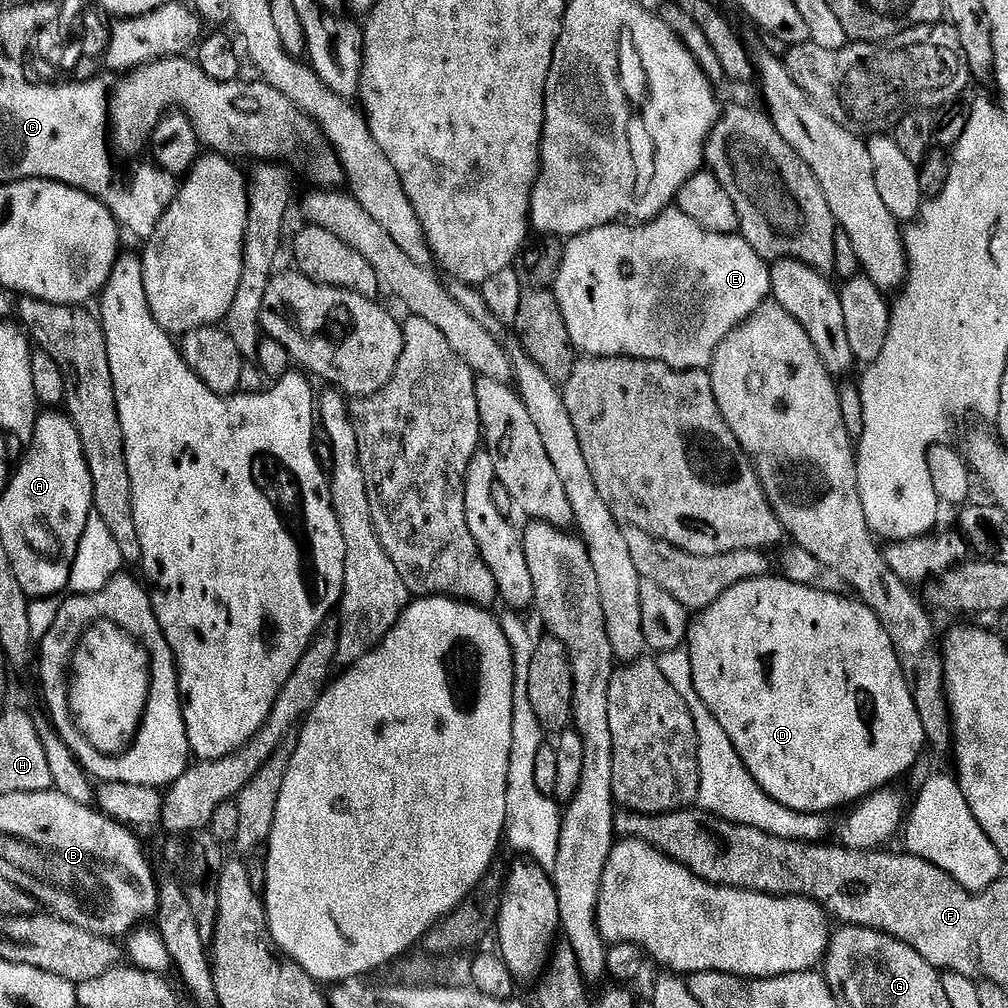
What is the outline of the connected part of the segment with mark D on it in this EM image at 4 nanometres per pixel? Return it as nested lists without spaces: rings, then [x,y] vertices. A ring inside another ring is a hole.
[[[765,574],[753,580],[738,582],[738,586],[730,586],[730,590],[726,590],[710,607],[697,615],[700,616],[697,620],[695,617],[689,623],[686,647],[690,654],[694,690],[698,690],[698,698],[706,702],[710,714],[718,718],[718,726],[722,726],[722,730],[726,730],[726,735],[730,737],[730,742],[734,742],[738,758],[742,758],[746,770],[750,770],[750,774],[767,796],[795,812],[832,814],[835,808],[847,809],[865,796],[895,785],[899,776],[904,778],[909,775],[917,761],[925,755],[923,752],[926,752],[922,718],[918,718],[914,698],[910,698],[910,686],[906,686],[906,680],[902,678],[902,668],[898,666],[890,636],[886,634],[874,610],[861,604],[859,599],[848,600],[847,595],[822,594],[822,590],[798,586],[784,579],[783,575],[772,575]]]

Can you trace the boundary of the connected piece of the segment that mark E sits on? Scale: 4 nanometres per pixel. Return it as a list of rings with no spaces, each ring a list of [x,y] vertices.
[[[672,206],[669,207],[667,212],[661,212],[660,215],[655,216],[652,220],[645,220],[643,222],[636,222],[629,226],[624,222],[617,222],[614,224],[607,224],[605,228],[595,228],[589,232],[583,232],[580,236],[571,237],[565,243],[564,257],[562,258],[562,270],[558,270],[558,278],[556,279],[556,287],[554,289],[556,294],[556,300],[560,303],[560,309],[562,310],[562,318],[566,318],[566,330],[570,334],[572,339],[572,347],[577,353],[583,354],[585,357],[591,358],[593,356],[628,356],[632,360],[653,360],[654,362],[662,362],[666,366],[671,368],[677,368],[680,372],[695,372],[697,370],[708,370],[712,367],[712,359],[714,354],[718,350],[718,346],[722,346],[722,342],[732,331],[736,329],[742,322],[749,320],[756,311],[765,304],[765,302],[771,297],[772,294],[772,270],[769,261],[766,261],[760,257],[757,252],[748,242],[744,240],[744,237],[739,234],[733,234],[727,236],[726,234],[714,234],[710,230],[706,230],[702,226],[698,226],[698,222],[694,222],[694,218],[686,218],[686,214],[682,214],[680,209]]]

